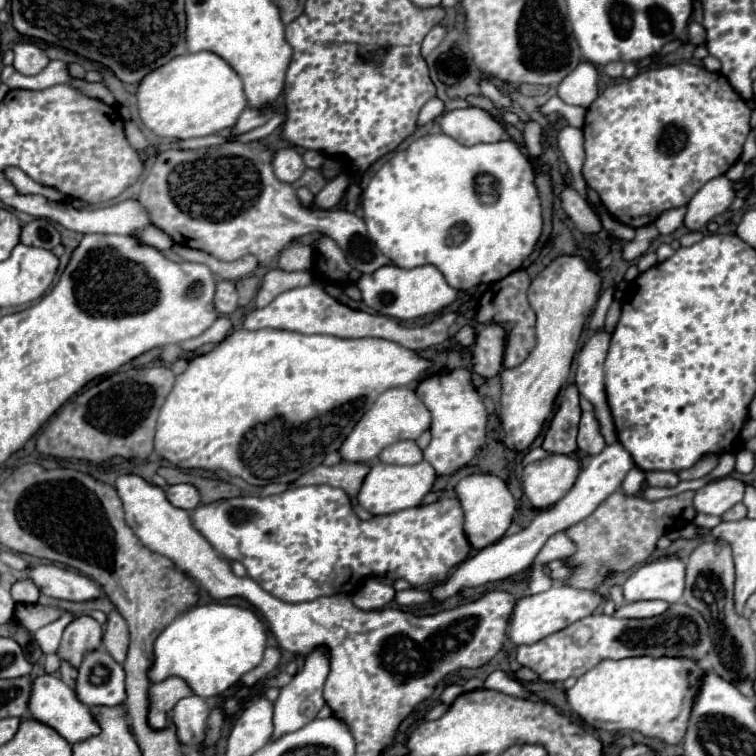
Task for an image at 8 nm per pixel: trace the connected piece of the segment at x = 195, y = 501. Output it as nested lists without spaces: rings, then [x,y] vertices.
[[[172,485],[168,487],[166,497],[174,507],[186,511],[194,511],[200,505],[200,495],[194,485]]]

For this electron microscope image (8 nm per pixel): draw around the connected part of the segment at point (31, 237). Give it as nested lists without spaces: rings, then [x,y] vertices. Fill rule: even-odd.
[[[34,219],[28,225],[22,227],[20,241],[24,245],[42,247],[42,249],[54,249],[62,243],[62,235],[58,231],[58,225],[54,225],[48,219]]]

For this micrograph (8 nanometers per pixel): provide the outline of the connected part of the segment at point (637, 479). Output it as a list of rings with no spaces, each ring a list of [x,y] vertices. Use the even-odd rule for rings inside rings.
[[[634,467],[634,469],[632,469],[628,475],[626,475],[626,479],[624,479],[624,483],[622,483],[620,491],[622,491],[624,495],[628,495],[628,497],[632,497],[632,495],[638,495],[638,493],[642,491],[644,479],[646,479],[646,473],[644,473],[642,469]]]

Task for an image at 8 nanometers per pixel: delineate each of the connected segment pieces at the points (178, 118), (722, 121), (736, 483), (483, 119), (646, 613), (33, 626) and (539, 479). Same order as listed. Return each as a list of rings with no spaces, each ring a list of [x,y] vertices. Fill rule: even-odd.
[[[186,53],[156,71],[150,71],[136,91],[138,115],[142,123],[158,137],[190,139],[214,135],[236,123],[246,107],[242,81],[236,71],[216,53]]]
[[[676,63],[676,65],[662,65],[662,67],[648,67],[644,71],[640,71],[636,77],[632,79],[626,79],[626,81],[620,81],[616,85],[610,85],[606,91],[600,93],[600,97],[588,107],[588,113],[586,113],[586,123],[584,123],[584,149],[586,149],[586,161],[584,161],[584,179],[586,183],[600,195],[600,201],[602,205],[608,209],[608,213],[628,225],[628,227],[644,227],[648,223],[654,223],[656,217],[672,207],[682,207],[686,205],[692,195],[710,179],[714,177],[720,177],[724,175],[742,155],[742,145],[750,133],[750,107],[746,105],[746,101],[732,89],[732,85],[728,83],[728,79],[722,75],[722,73],[714,73],[714,71],[708,71],[706,67],[702,65],[694,65],[694,63]]]
[[[722,477],[714,479],[702,489],[696,491],[694,497],[694,507],[698,513],[708,513],[708,515],[722,515],[730,507],[742,501],[744,497],[744,487],[746,483],[736,479],[736,477]]]
[[[480,107],[452,109],[440,117],[440,127],[442,133],[450,135],[462,145],[494,143],[500,141],[504,133],[504,127]]]
[[[636,601],[636,603],[624,603],[620,609],[614,611],[616,617],[630,617],[630,619],[642,619],[642,617],[654,617],[668,609],[668,603],[664,601]]]
[[[40,603],[36,605],[16,605],[16,621],[28,627],[30,631],[40,629],[42,625],[54,621],[54,607],[44,607]]]
[[[548,455],[524,467],[524,495],[536,509],[548,509],[562,499],[580,473],[579,461],[570,455]]]

